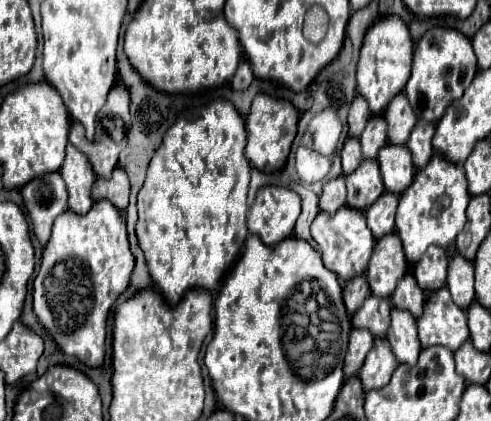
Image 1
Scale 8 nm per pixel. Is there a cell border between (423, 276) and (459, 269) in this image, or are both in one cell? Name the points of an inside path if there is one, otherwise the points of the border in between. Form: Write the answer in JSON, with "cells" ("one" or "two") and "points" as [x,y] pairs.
{"cells":"two","points":[[446,287],[448,267],[451,254]]}

